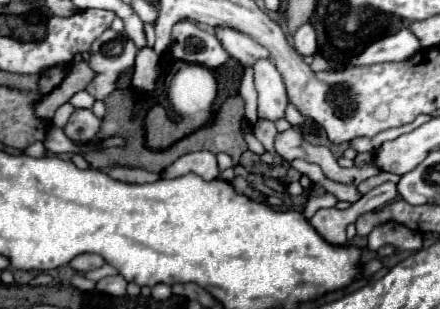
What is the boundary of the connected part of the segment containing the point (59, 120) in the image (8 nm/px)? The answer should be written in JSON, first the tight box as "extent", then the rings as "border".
{"extent":[53,104,73,128],"border":[[[63,104],[57,112],[55,112],[55,116],[53,116],[53,126],[57,126],[57,128],[63,128],[65,124],[67,124],[67,120],[69,120],[69,116],[73,114],[73,106],[71,104]]]}

